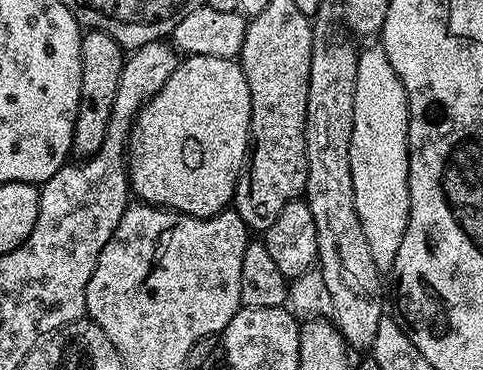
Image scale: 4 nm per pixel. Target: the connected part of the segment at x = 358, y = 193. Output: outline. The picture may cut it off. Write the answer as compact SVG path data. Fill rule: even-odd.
M375 43L368 49L359 49L359 62L357 63L357 91L353 95L353 139L349 143L349 167L353 171L353 199L357 207L357 215L361 219L361 227L365 231L365 239L369 239L369 251L373 251L373 259L380 271L391 271L395 267L395 256L401 247L401 239L405 235L405 227L409 219L409 151L407 150L407 136L409 135L409 107L405 87L393 71L389 63L389 55L385 55L382 44Z

